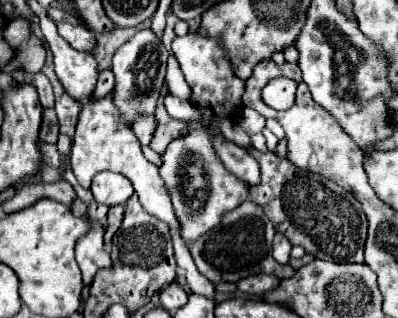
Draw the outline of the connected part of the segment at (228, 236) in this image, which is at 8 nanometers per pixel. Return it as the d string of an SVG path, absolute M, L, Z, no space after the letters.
M245 201L241 203L241 207L227 213L217 229L209 231L209 235L203 235L197 243L193 243L189 251L199 271L213 283L237 283L247 275L259 273L269 273L279 279L285 279L297 269L289 265L279 265L273 259L271 241L273 241L273 223L265 217L263 209L257 203Z

